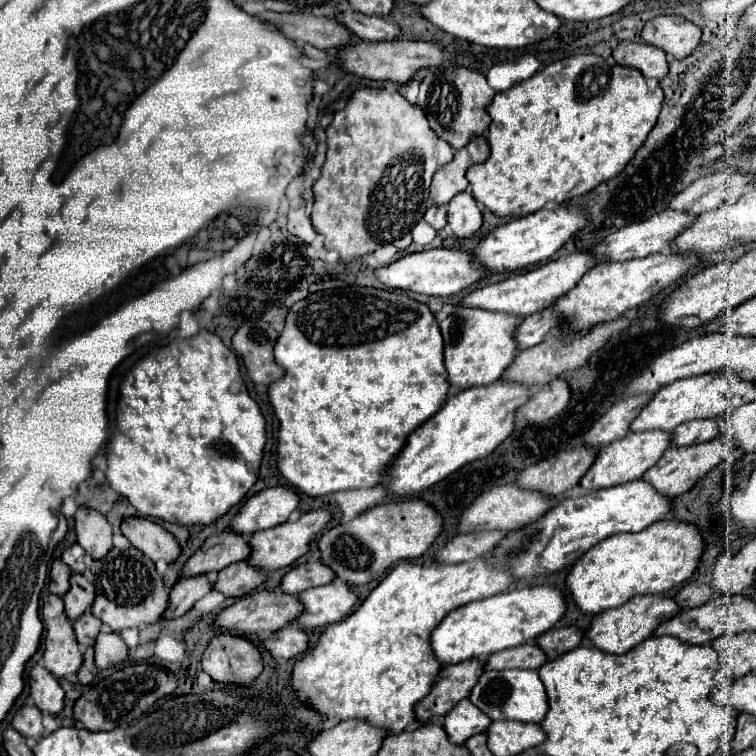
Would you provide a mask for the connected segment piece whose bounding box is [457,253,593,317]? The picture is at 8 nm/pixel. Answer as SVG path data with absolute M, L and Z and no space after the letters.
M571 253L565 257L559 257L551 263L545 263L533 271L521 273L521 275L513 275L509 279L503 279L499 283L475 289L473 293L465 295L457 305L459 307L473 307L473 309L485 309L485 311L503 311L507 315L519 315L519 317L527 317L533 315L537 311L543 311L545 307L549 307L555 299L559 299L563 293L567 293L585 271L589 271L593 267L593 257L585 255L585 253Z

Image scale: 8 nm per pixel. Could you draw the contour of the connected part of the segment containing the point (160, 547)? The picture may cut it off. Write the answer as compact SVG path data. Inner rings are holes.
M127 517L121 523L121 533L131 541L133 547L143 551L145 555L151 555L149 557L151 561L165 559L169 563L175 561L181 553L175 537L151 519ZM165 533L167 533L167 547L165 547Z

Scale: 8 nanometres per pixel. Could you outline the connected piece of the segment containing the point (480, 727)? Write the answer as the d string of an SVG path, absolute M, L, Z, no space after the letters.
M463 699L445 715L443 727L451 743L463 745L471 735L483 733L489 723L491 719L483 711L479 711L469 699Z

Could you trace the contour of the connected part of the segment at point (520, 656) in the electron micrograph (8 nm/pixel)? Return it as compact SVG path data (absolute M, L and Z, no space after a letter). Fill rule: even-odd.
M525 643L519 647L511 647L505 651L493 653L485 661L485 669L539 669L545 663L543 651L535 643Z

